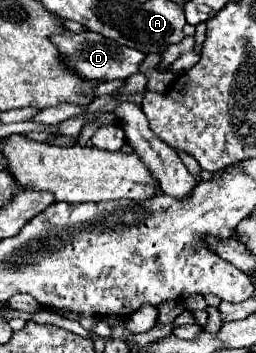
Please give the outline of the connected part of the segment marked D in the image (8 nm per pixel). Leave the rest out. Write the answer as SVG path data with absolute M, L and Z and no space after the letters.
M64 32L60 36L54 36L54 44L60 48L60 52L66 58L66 64L78 72L80 76L84 76L86 80L114 80L114 78L128 78L132 74L138 72L138 66L142 64L144 56L142 52L128 48L128 46L120 46L114 40L102 36L102 34L94 34L94 32L82 32L82 34L74 34L74 32Z

